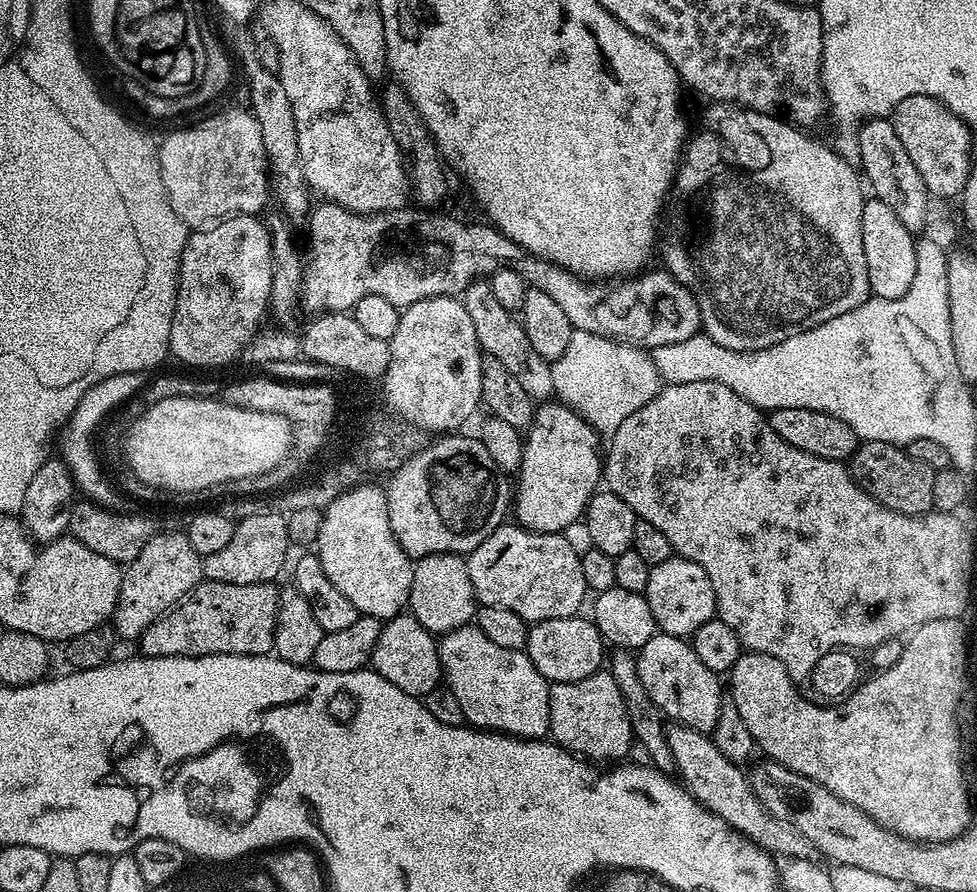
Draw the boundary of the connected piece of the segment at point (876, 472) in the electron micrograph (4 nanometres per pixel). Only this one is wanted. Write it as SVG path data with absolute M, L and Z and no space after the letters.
M877 440L863 441L852 459L847 461L846 467L856 485L882 506L907 516L922 516L933 511L936 472L930 466L910 458L903 447Z

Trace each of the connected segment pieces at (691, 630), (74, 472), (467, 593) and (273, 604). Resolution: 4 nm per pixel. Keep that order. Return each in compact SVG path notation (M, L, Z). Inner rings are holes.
M674 554L666 562L652 565L644 597L650 602L650 614L654 614L657 629L671 636L690 638L704 622L710 622L716 616L714 586L710 586L706 570L685 556Z
M127 372L126 374L111 375L88 388L86 394L78 400L78 404L72 411L61 433L59 459L67 466L71 474L73 487L92 504L100 508L109 509L114 513L126 513L135 515L140 507L139 501L127 494L124 494L109 484L100 470L100 464L94 450L92 440L96 428L100 422L116 407L138 393L146 384L148 379L145 372Z
M443 552L422 556L415 561L408 608L410 615L418 618L418 622L422 622L422 626L426 626L428 632L443 634L471 625L477 607L477 601L472 594L468 561L463 555Z
M204 580L193 588L180 603L158 622L154 622L140 636L139 651L145 656L213 656L238 654L239 656L266 656L274 649L274 630L280 594L275 583L254 586L234 586L234 582Z

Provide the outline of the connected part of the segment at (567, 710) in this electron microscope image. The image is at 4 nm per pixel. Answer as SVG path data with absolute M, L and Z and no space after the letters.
M601 670L578 682L552 684L548 693L550 694L548 731L551 739L561 748L589 762L597 762L596 760L620 762L627 757L624 755L634 748L634 737L626 702L611 672Z

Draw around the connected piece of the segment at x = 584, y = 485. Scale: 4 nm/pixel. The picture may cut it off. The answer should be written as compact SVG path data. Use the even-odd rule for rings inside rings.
M544 402L535 409L524 440L524 453L518 479L514 484L514 516L521 528L529 532L563 533L572 523L583 517L590 498L602 484L602 452L596 449L597 432L573 408L559 402Z

